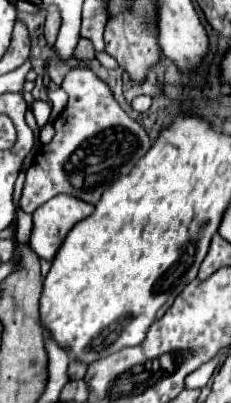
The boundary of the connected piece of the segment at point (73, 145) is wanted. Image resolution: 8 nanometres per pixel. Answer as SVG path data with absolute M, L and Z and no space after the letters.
M78 66L71 70L66 76L67 94L69 102L63 108L63 112L53 122L55 136L49 144L41 146L39 152L33 158L31 168L27 170L25 186L21 194L21 208L25 212L35 212L39 206L43 206L47 200L51 200L55 194L71 194L77 196L89 204L97 204L103 192L123 174L129 174L133 166L147 154L151 148L151 140L143 126L139 126L133 118L125 114L125 110L115 100L111 88L107 82L98 78L91 69L86 66Z

